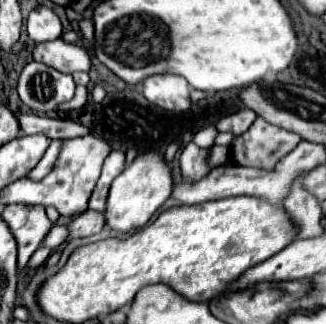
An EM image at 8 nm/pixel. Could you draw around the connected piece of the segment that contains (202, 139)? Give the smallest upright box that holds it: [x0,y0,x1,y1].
[194,126,216,148]

